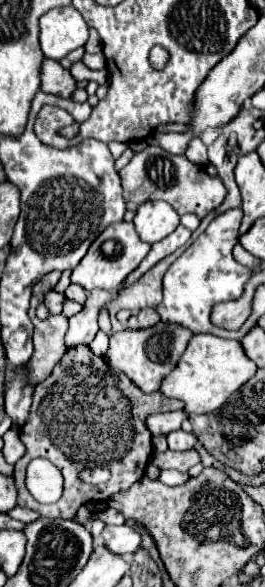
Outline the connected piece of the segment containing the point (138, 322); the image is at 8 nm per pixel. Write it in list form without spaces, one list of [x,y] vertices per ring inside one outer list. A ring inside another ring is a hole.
[[[144,308],[144,310],[140,310],[138,314],[132,314],[132,316],[128,318],[128,328],[134,328],[134,330],[150,328],[150,326],[154,326],[158,320],[160,320],[160,316],[158,316],[158,312],[156,312],[154,308]]]

